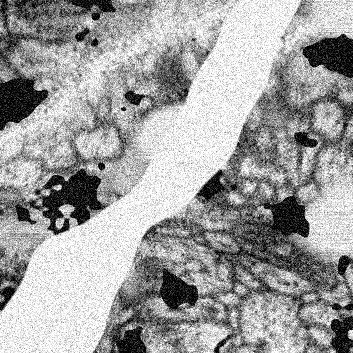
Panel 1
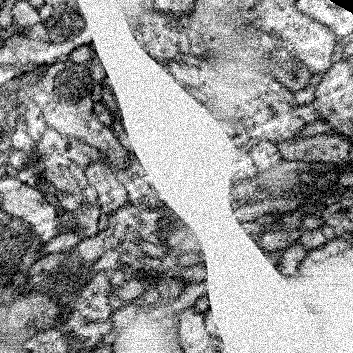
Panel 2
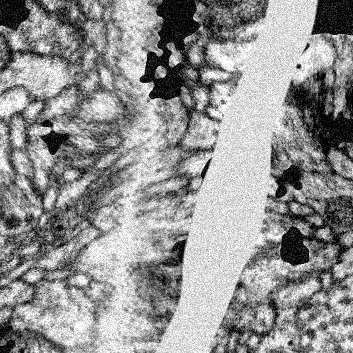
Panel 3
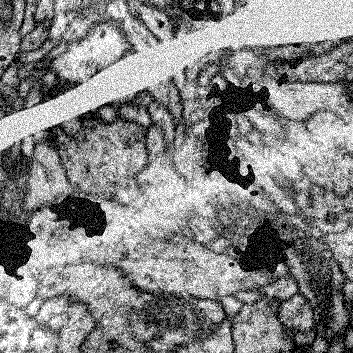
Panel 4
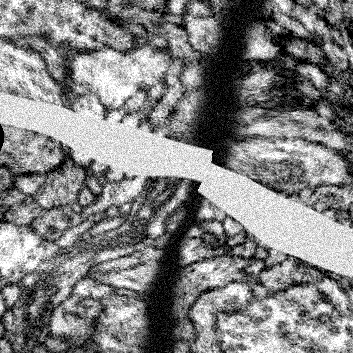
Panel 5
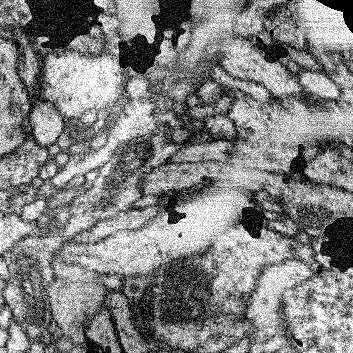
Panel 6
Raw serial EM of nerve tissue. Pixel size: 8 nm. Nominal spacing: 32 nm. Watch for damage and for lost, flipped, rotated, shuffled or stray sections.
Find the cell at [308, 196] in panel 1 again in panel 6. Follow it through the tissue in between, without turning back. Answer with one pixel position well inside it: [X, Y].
[48, 171]

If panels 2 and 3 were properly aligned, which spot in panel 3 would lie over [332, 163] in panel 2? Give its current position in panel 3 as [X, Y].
[51, 251]

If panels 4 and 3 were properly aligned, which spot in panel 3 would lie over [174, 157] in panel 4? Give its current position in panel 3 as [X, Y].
[186, 119]

